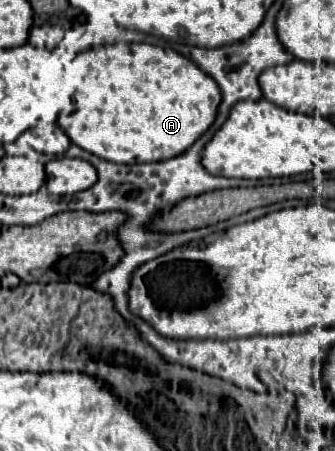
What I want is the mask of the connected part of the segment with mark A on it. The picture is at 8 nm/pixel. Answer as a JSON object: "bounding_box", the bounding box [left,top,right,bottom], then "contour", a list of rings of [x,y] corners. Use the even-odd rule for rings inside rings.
{"bounding_box":[59,44,221,162],"contour":[[[111,44],[95,46],[75,58],[75,110],[63,110],[59,124],[73,144],[83,150],[117,162],[157,162],[185,152],[213,122],[221,104],[221,90],[193,60],[171,48],[151,44]]]}

